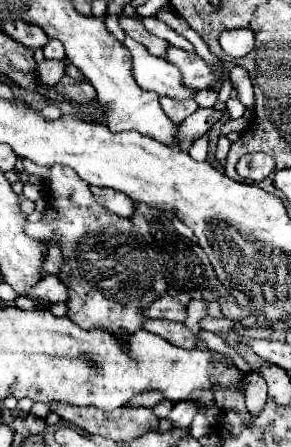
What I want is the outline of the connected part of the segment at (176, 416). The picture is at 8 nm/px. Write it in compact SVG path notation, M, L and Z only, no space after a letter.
M180 401L174 405L172 413L168 415L168 419L172 421L172 427L176 429L190 429L190 423L194 419L194 415L200 411L204 413L204 403L198 403L198 401Z

